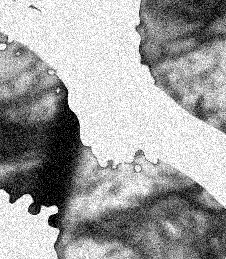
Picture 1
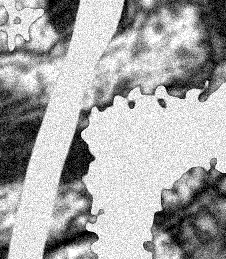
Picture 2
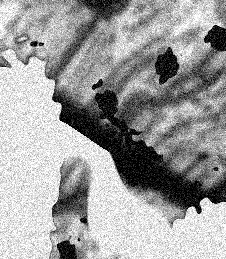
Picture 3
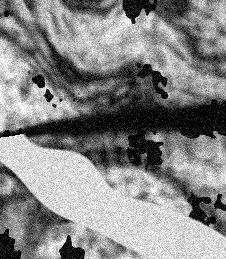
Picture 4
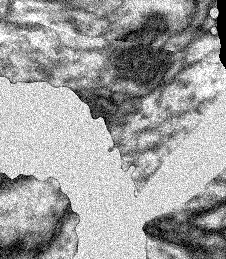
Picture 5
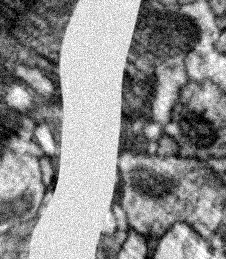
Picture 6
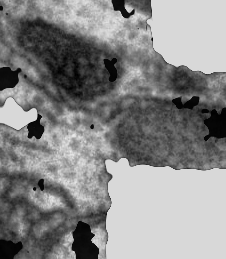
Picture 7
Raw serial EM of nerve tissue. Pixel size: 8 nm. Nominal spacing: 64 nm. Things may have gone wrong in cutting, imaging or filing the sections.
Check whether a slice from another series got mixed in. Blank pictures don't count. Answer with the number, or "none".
6

